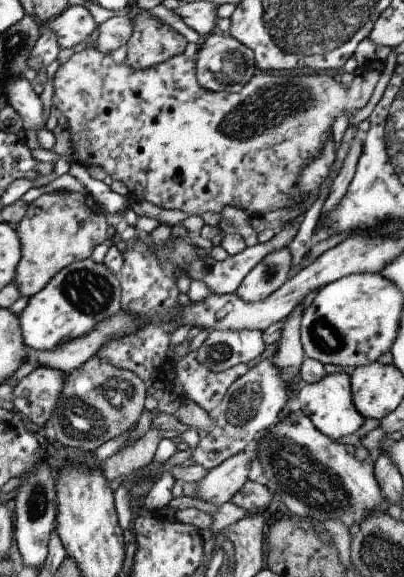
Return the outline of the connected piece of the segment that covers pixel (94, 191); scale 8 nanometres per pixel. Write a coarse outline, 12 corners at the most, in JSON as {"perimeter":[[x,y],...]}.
{"perimeter":[[71,163],[69,172],[79,178],[100,210],[124,214],[127,193],[114,192],[104,181],[90,177],[88,168]]}

